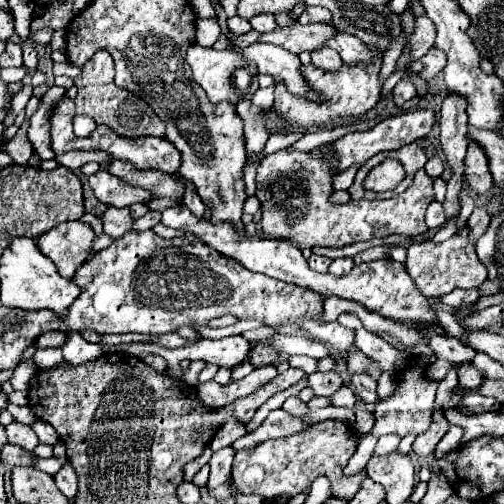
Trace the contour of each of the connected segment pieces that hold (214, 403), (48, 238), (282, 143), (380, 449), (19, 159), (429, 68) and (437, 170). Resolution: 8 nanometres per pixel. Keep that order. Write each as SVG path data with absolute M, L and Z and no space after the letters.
M267 366L267 368L257 368L253 370L249 376L237 380L237 382L229 382L227 386L221 386L213 380L205 382L205 384L199 384L197 386L197 392L199 392L199 398L201 402L207 406L207 408L221 408L221 406L227 406L231 404L233 400L237 398L243 398L243 396L249 396L253 394L255 390L259 390L263 384L271 382L273 378L277 376L277 368L275 366Z
M63 222L37 238L39 250L53 260L61 276L73 278L81 264L91 256L95 232L85 222Z
M293 130L293 132L277 132L277 134L271 134L267 144L265 144L265 152L261 154L261 158L269 152L275 152L275 150L281 150L281 148L289 148L293 146L301 136L305 134L305 130Z
M387 434L387 436L381 436L379 442L377 442L377 448L375 448L375 454L387 454L387 452L393 452L397 446L399 446L401 438L395 436L395 434Z
M23 120L23 124L19 126L13 140L9 140L5 144L5 148L3 148L7 154L11 154L15 164L21 164L21 166L25 166L29 162L31 154L33 154L33 146L31 146L31 142L27 138L27 130L29 130L29 120Z
M431 48L423 58L411 62L411 72L419 74L423 80L435 78L445 68L445 56L439 48Z
M433 154L427 164L425 164L425 172L431 176L431 178L439 178L441 172L443 172L443 160L439 158L439 154Z

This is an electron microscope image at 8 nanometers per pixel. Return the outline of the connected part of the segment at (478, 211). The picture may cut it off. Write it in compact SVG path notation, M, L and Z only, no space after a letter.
M477 206L477 208L473 210L473 214L471 214L471 218L469 218L469 240L471 240L473 244L485 234L485 230L487 230L487 226L489 226L489 220L491 220L491 216L489 216L489 212L487 212L483 206Z

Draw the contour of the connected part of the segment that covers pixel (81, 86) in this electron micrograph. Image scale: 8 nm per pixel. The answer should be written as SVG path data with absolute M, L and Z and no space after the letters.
M97 50L93 58L81 68L81 76L73 78L73 84L77 86L77 98L75 106L79 114L87 114L95 120L95 124L109 126L115 134L125 136L125 138L139 138L139 136L165 136L165 124L159 120L159 116L151 110L147 102L143 102L139 96L135 96L129 90L123 90L115 86L113 82L115 68L113 68L113 58L107 50Z

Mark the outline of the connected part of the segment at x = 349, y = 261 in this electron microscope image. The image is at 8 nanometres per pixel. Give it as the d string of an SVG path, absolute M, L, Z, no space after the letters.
M337 258L331 262L329 272L339 276L339 274L347 274L351 268L353 268L353 258Z

